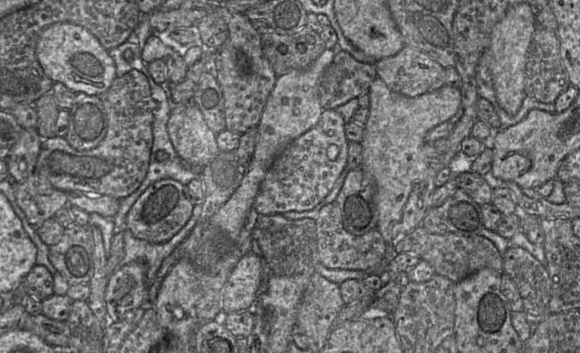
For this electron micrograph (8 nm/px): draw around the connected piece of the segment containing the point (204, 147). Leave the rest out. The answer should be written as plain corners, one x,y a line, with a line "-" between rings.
193,102
172,106
168,122
170,140
184,164
205,167
220,152
212,131

